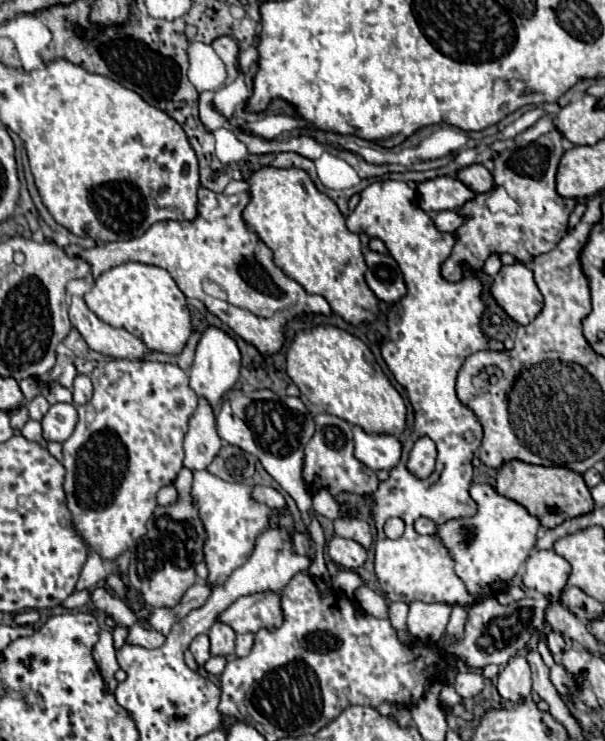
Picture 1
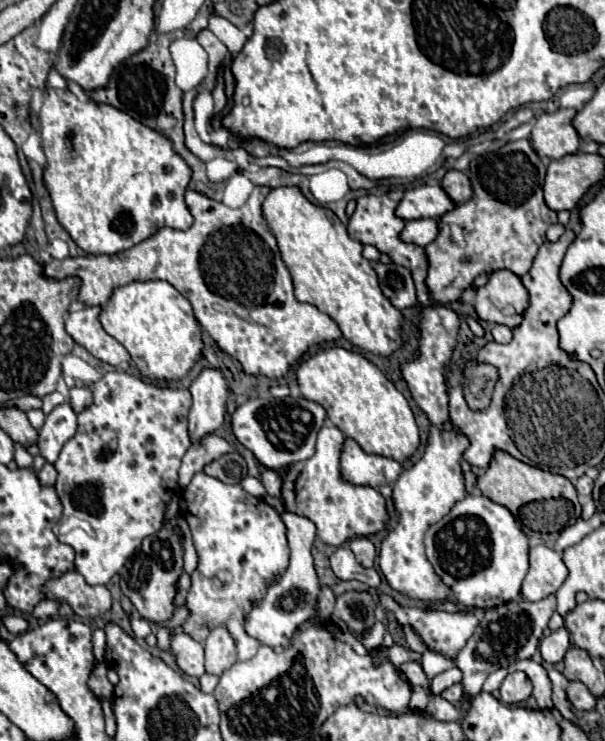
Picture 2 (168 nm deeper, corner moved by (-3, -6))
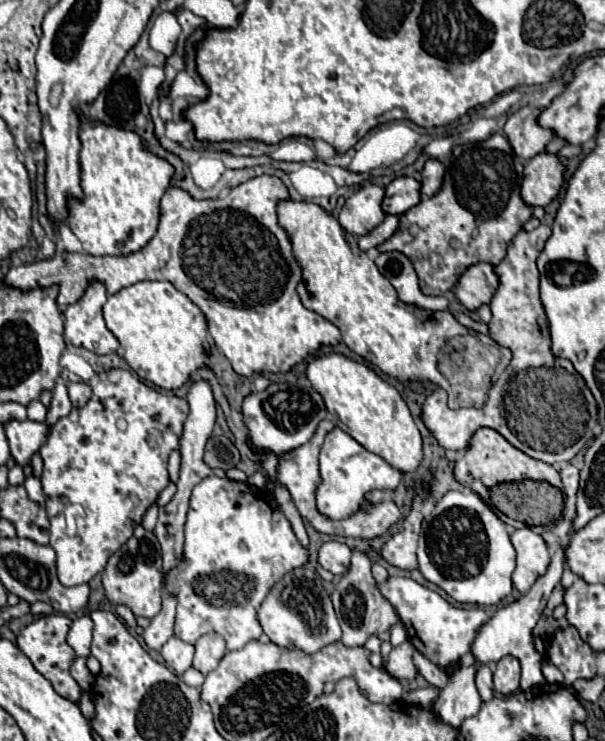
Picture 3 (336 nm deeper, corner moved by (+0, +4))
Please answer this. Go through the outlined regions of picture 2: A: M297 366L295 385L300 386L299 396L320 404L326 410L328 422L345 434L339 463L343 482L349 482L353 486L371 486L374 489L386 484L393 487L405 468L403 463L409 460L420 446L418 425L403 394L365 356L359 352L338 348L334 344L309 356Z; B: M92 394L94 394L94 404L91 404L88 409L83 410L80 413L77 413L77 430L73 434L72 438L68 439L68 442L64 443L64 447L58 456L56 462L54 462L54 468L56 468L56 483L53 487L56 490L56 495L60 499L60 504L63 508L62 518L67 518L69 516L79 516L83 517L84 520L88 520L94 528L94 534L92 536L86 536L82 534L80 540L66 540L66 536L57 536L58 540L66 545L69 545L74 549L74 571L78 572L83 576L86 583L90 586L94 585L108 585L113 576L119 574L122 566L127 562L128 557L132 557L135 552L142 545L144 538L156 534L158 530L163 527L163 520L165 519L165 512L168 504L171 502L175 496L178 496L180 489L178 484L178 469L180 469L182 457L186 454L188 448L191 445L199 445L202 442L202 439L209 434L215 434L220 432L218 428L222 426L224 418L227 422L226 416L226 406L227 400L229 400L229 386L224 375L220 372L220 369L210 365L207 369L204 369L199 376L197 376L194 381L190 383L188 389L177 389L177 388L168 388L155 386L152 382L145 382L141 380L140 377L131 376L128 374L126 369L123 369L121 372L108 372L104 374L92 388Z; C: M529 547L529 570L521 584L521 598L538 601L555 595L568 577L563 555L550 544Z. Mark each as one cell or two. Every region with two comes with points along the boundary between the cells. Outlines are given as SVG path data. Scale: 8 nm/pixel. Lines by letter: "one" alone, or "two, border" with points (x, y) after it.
A: two, border (345, 438), (353, 439), (367, 453), (391, 457), (402, 465)
B: two, border (187, 389), (191, 397), (191, 405), (186, 419), (187, 435), (190, 438), (191, 444)
C: one

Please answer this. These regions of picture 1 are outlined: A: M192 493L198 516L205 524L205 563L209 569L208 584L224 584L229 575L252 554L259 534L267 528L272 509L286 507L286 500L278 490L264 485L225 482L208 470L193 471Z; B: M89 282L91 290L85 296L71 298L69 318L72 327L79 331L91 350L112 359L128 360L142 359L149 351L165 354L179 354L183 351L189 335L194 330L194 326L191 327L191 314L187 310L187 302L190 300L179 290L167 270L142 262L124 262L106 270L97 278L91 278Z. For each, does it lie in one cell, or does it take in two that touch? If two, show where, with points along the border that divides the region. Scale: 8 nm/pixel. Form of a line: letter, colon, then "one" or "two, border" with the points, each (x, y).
A: two, border (251, 485), (251, 496), (256, 501), (265, 503), (272, 508)
B: two, border (82, 297), (86, 305), (100, 319), (114, 327), (123, 327), (136, 335), (148, 351)

